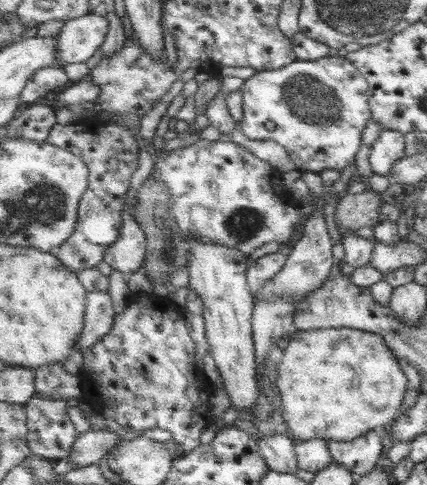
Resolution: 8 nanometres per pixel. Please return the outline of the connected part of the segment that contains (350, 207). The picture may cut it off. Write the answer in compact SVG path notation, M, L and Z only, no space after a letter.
M367 187L362 193L344 194L335 209L338 229L345 233L349 230L354 232L363 226L376 227L380 223L383 204L379 193Z

